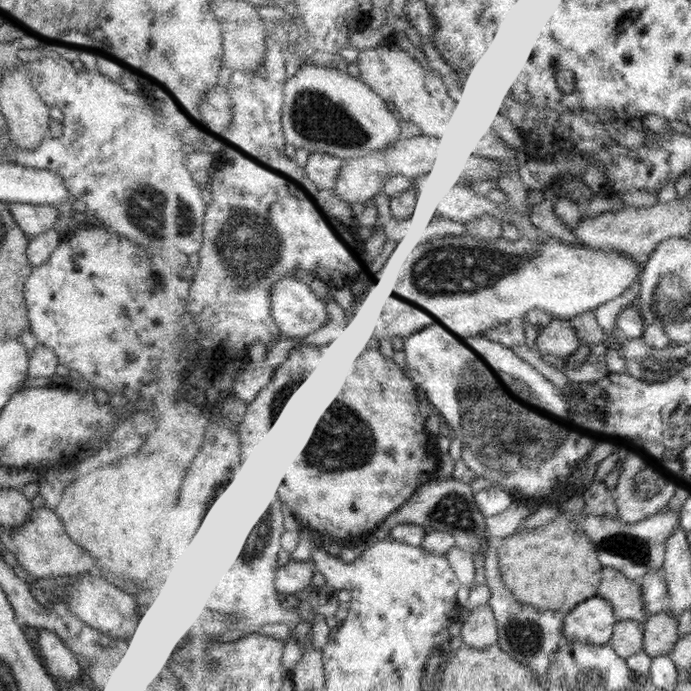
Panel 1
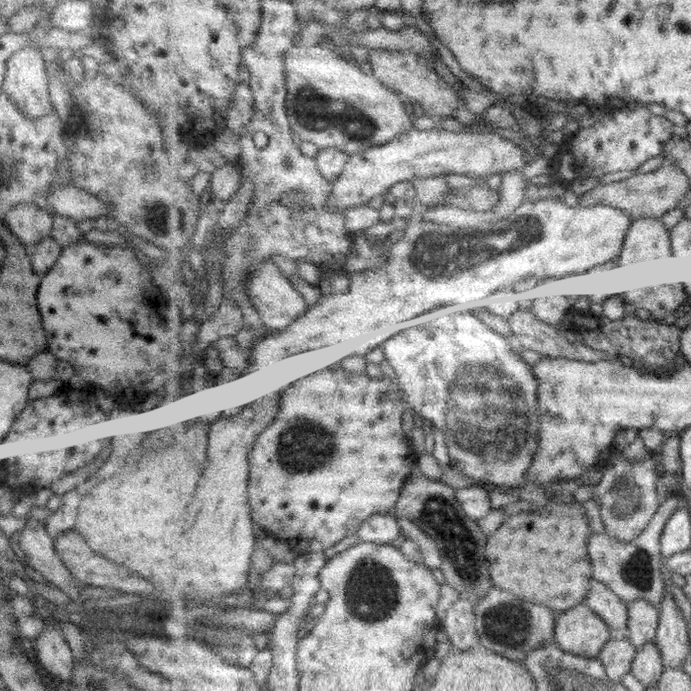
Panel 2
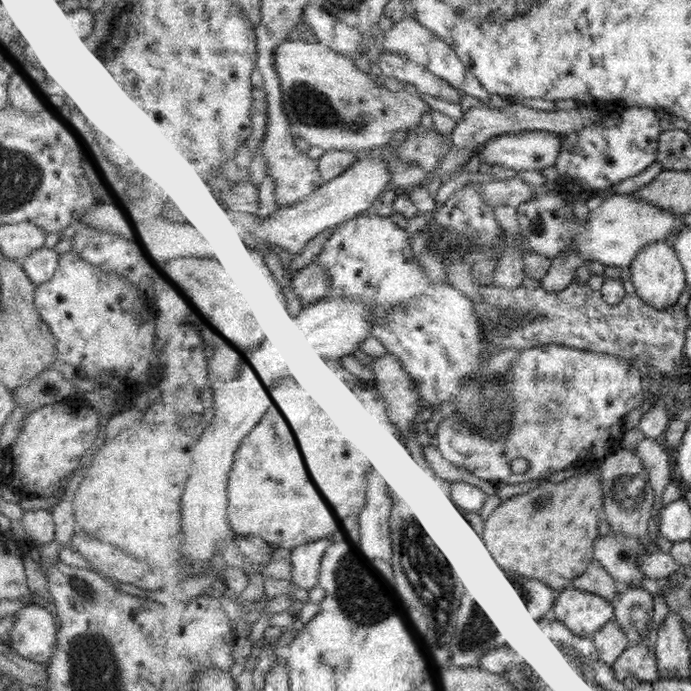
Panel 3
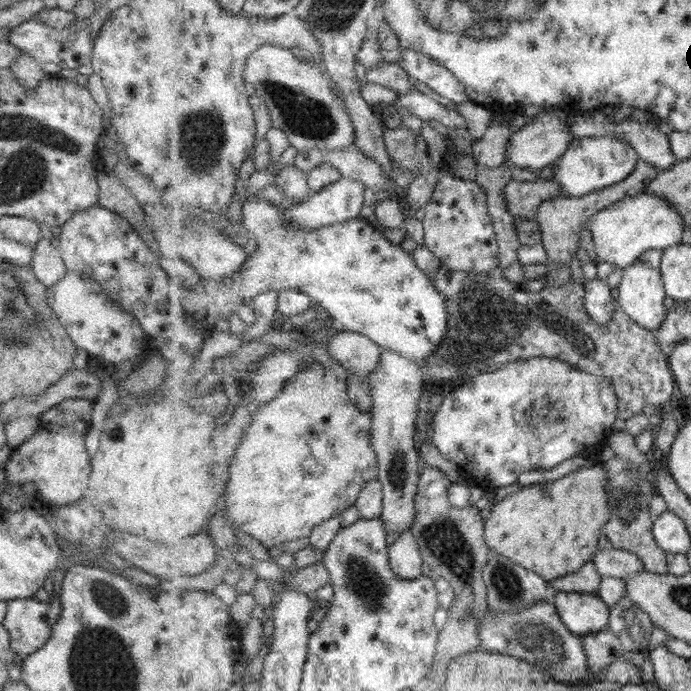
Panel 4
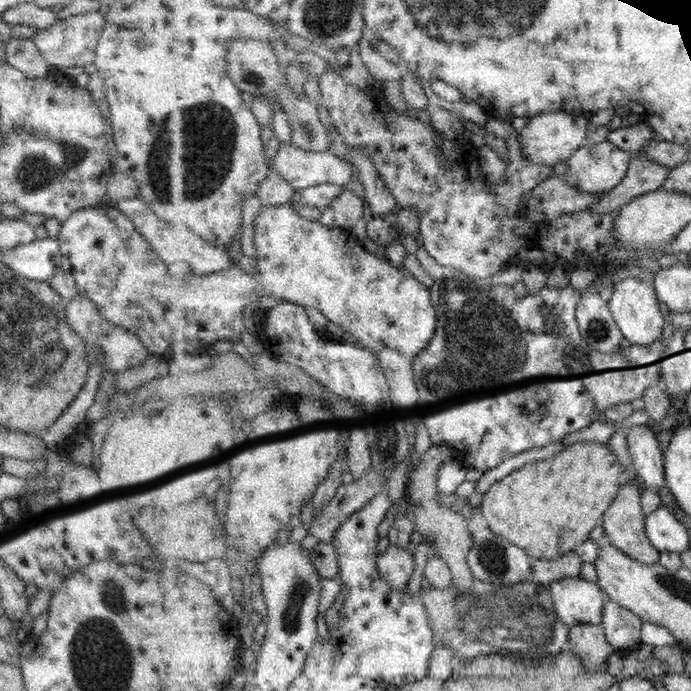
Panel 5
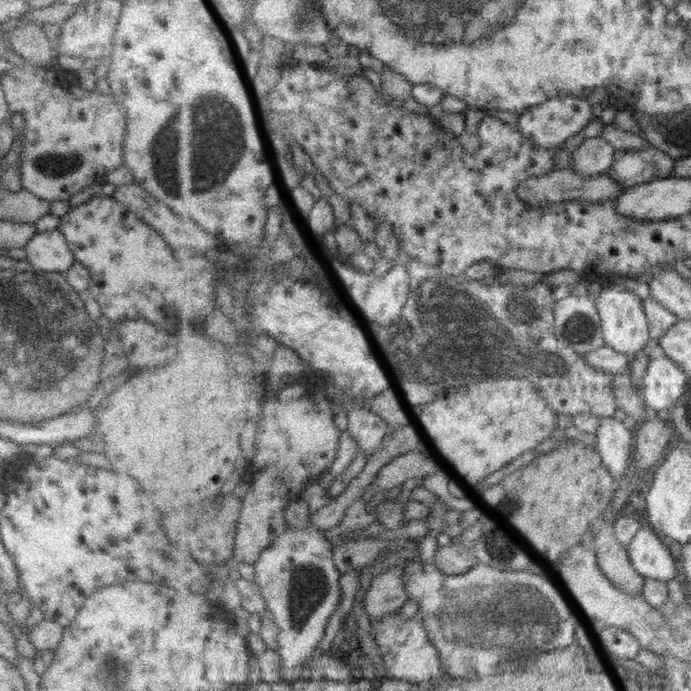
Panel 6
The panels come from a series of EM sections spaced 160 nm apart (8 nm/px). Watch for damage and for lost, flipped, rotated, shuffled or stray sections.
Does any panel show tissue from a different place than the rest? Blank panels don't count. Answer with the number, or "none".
none

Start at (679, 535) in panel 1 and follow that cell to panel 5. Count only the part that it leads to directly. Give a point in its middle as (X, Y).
(685, 690)

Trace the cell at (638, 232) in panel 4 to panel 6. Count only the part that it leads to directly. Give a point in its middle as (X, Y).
(666, 198)

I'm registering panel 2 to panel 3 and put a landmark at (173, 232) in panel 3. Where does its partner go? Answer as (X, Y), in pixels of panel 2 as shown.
(193, 206)

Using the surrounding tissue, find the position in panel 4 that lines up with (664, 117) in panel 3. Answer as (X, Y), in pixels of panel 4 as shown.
(658, 122)

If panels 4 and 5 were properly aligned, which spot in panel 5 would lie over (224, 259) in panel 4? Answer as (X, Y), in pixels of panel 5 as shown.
(227, 268)

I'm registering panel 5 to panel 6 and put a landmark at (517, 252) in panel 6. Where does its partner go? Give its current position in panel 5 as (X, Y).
(529, 255)

